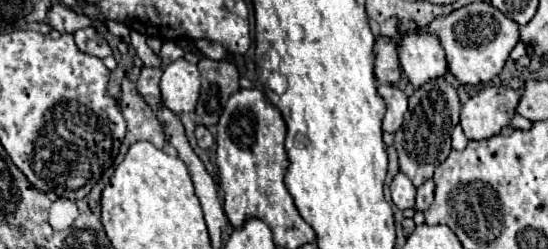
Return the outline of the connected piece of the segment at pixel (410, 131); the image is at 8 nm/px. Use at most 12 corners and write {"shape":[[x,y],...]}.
{"shape":[[435,77],[409,97],[401,171],[415,187],[451,151],[459,95]]}

